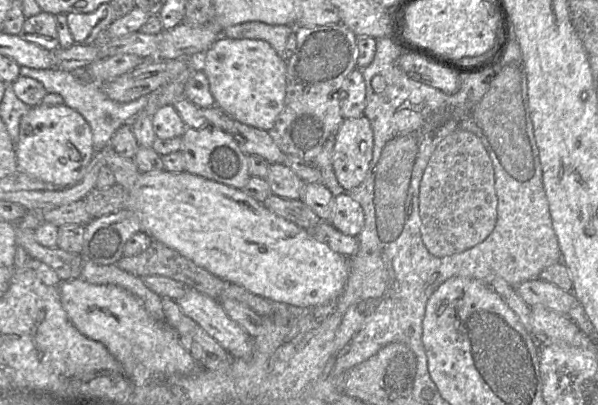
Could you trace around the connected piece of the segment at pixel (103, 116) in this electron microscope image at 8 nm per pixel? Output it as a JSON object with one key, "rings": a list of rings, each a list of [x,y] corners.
{"rings":[[[21,66],[20,75],[38,80],[47,93],[59,94],[63,98],[64,104],[78,111],[85,118],[92,131],[95,153],[109,145],[113,134],[119,127],[144,112],[149,100],[148,95],[143,95],[130,102],[116,102],[105,94],[103,90],[105,82],[79,79],[72,72],[59,68],[36,69]]]}

